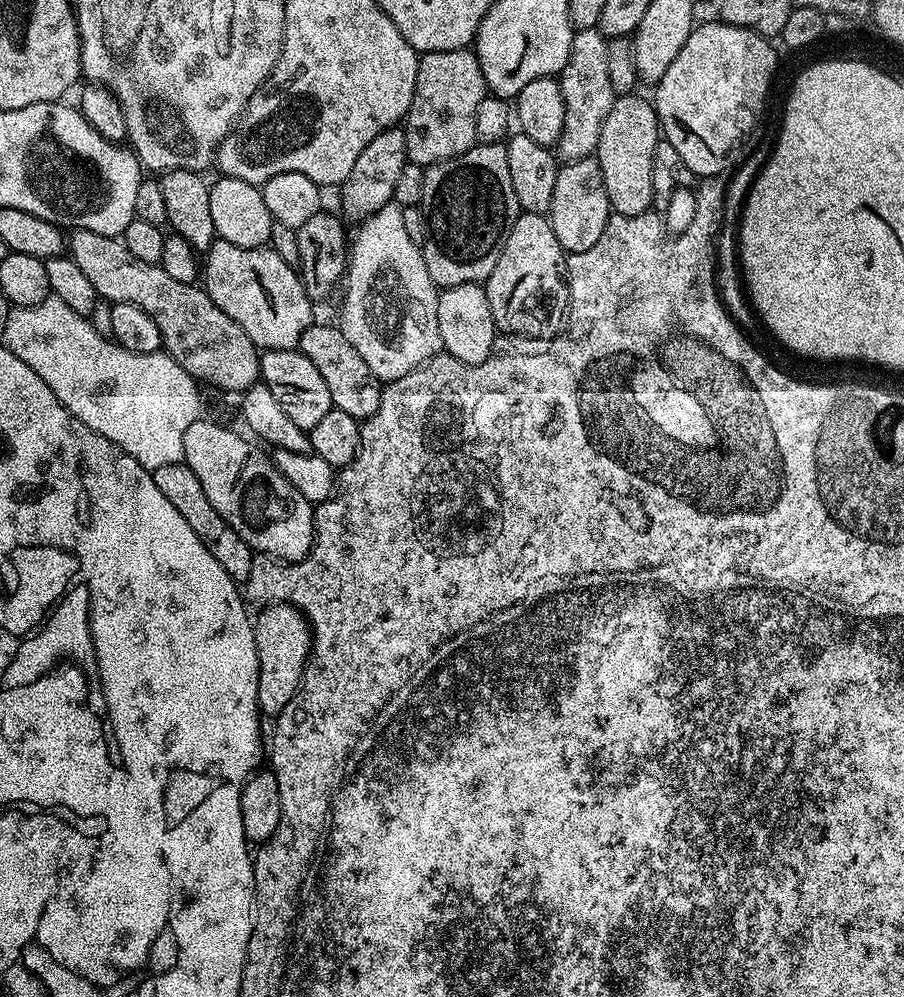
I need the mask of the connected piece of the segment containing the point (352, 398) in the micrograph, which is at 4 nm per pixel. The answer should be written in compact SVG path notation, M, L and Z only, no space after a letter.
M313 322L302 334L298 350L302 354L306 354L306 358L310 358L310 362L314 362L318 374L322 374L326 386L330 389L332 407L346 410L346 414L350 414L355 420L361 422L367 420L369 416L373 416L378 410L382 391L381 381L377 380L375 374L370 370L370 366L366 366L362 354L358 354L358 350L354 350L354 346L350 346L350 338L346 338L346 334L335 323Z

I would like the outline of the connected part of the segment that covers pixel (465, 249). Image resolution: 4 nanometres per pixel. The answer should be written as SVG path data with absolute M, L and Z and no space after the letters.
M477 143L476 147L466 150L449 160L443 160L437 164L429 164L424 168L424 181L422 182L422 198L418 205L422 218L424 219L424 242L422 251L426 270L430 270L430 278L436 283L437 289L443 290L450 286L462 286L463 284L478 284L488 279L488 276L494 270L494 266L500 257L500 249L504 242L504 237L508 234L516 217L521 215L518 206L518 198L514 198L514 185L510 182L510 166L506 162L506 147L503 143L498 144L481 144Z

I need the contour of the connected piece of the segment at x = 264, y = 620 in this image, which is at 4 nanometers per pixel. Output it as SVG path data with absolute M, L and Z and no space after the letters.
M270 604L259 609L260 617L255 617L256 649L258 650L258 706L264 718L275 718L290 706L300 689L300 680L304 676L304 667L308 664L308 655L312 652L312 626L301 609L292 604Z

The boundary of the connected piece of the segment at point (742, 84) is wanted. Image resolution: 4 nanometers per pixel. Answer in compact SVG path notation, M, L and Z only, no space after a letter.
M719 18L708 20L705 24L697 23L690 38L686 38L686 46L678 50L678 58L670 62L670 70L666 70L666 74L662 74L655 84L654 107L663 139L668 140L674 150L678 150L693 177L727 173L749 147L748 139L764 112L764 99L768 96L772 71L776 68L776 52L768 44L771 44L769 37L759 36L742 26L730 26Z

